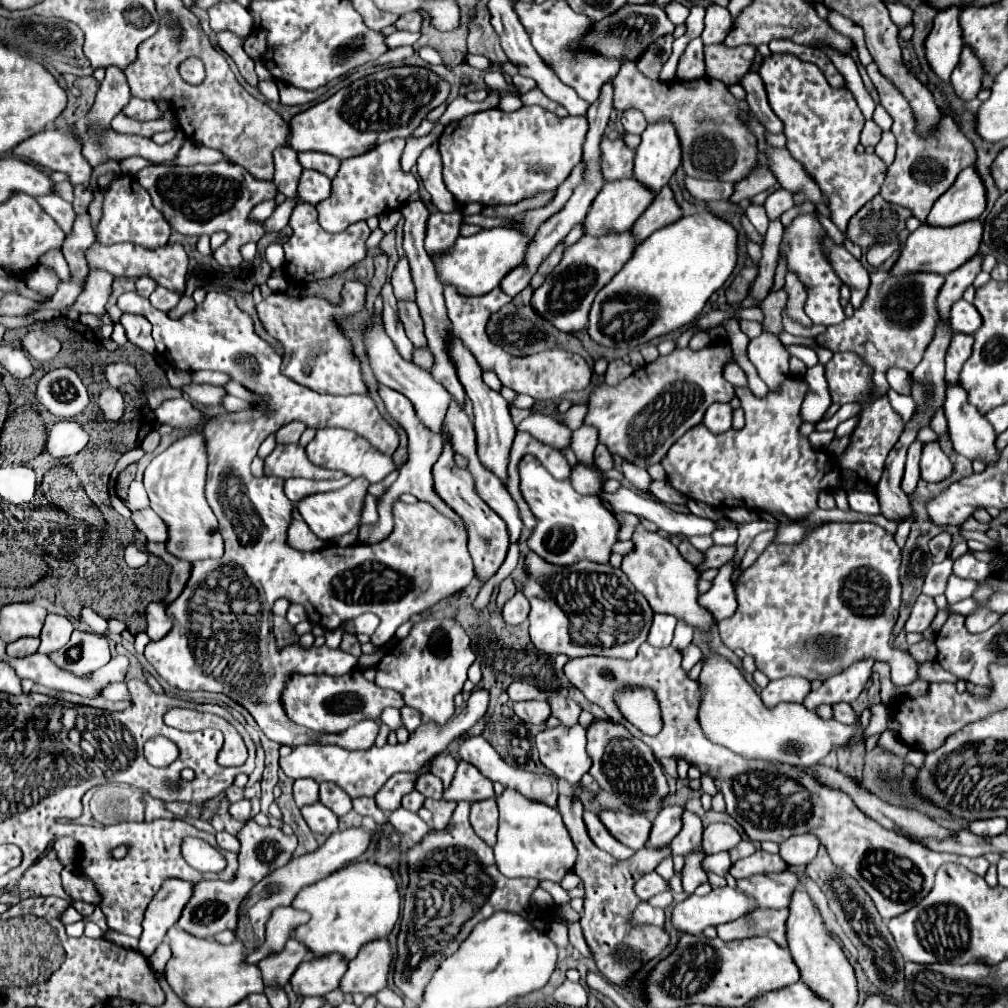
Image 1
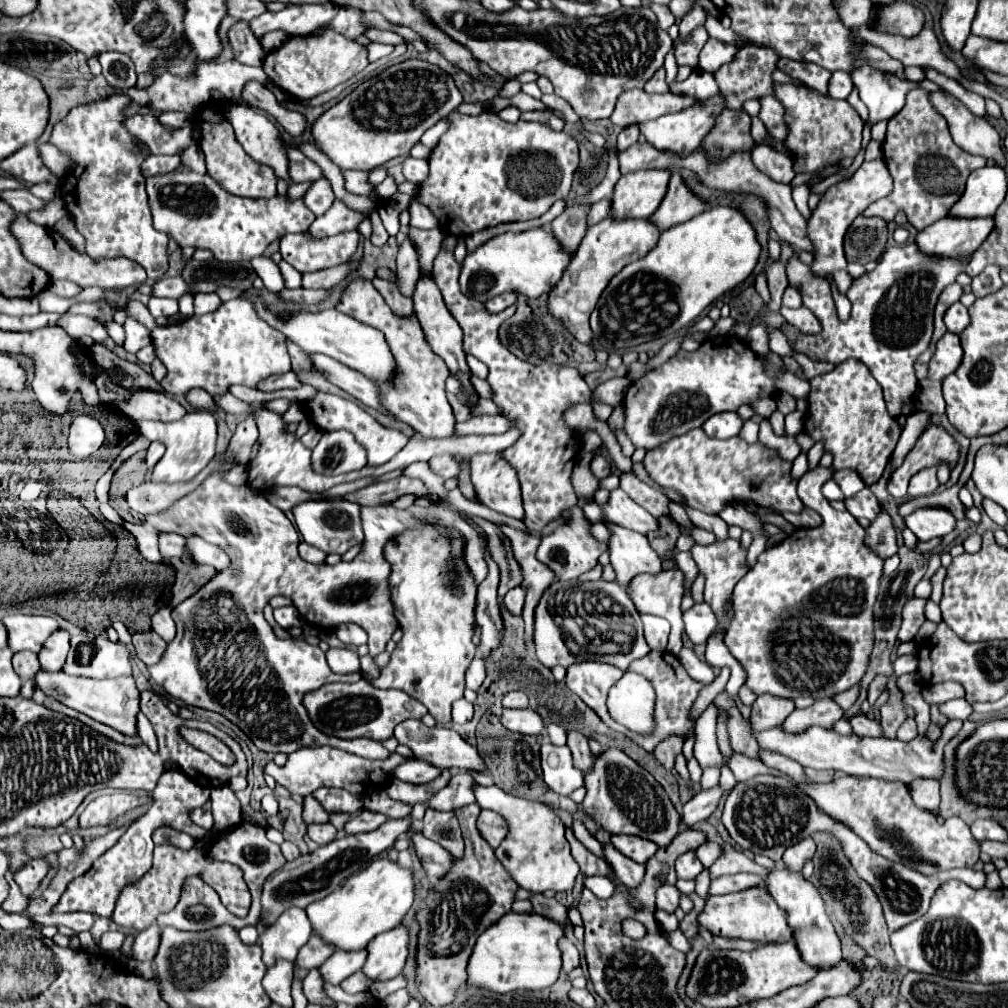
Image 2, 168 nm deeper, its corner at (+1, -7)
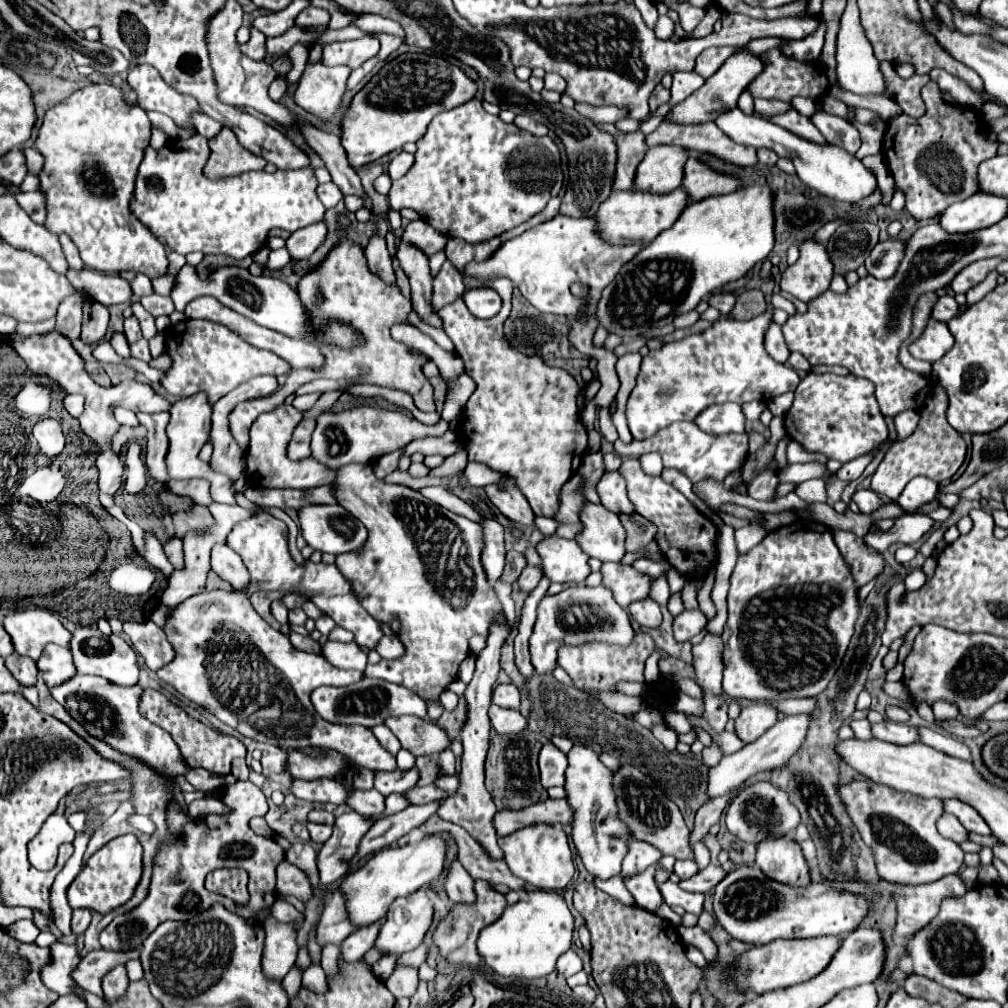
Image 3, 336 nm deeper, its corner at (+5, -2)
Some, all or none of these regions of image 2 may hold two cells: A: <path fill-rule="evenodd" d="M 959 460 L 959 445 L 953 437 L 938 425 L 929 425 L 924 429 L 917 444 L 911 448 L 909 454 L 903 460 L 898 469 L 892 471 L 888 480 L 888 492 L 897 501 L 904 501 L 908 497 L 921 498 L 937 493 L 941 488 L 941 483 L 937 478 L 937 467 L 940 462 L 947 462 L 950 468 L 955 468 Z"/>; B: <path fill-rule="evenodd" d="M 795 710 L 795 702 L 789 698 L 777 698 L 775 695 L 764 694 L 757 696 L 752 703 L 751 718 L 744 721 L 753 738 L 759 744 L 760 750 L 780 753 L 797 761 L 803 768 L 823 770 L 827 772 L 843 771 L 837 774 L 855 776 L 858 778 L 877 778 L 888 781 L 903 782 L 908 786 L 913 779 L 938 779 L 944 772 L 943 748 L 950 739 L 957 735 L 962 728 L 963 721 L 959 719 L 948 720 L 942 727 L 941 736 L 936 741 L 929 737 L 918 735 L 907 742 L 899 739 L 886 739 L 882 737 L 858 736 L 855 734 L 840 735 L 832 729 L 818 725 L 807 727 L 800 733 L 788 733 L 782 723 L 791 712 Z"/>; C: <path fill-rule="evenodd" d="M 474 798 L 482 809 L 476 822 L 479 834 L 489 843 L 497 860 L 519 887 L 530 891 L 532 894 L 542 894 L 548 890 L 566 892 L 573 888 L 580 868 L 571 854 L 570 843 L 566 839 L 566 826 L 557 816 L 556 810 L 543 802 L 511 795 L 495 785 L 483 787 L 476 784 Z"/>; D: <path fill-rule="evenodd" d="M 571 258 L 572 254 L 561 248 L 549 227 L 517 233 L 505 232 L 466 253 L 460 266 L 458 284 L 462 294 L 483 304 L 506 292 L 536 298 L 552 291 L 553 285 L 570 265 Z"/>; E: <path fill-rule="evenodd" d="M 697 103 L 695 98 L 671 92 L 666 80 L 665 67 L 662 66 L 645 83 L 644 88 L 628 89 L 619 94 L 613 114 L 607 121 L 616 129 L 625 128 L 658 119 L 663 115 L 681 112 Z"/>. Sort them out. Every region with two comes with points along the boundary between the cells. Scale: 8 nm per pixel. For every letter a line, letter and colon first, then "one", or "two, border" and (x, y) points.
A: two, border (936, 468), (933, 466), (925, 467), (909, 480), (907, 486), (907, 494), (909, 496)
B: two, border (750, 720), (751, 725), (757, 730), (771, 728), (777, 724), (781, 725)
C: two, border (482, 809), (493, 810), (506, 822), (505, 838), (494, 850)
D: one
E: two, border (643, 89), (649, 93), (662, 93), (667, 92), (669, 89)

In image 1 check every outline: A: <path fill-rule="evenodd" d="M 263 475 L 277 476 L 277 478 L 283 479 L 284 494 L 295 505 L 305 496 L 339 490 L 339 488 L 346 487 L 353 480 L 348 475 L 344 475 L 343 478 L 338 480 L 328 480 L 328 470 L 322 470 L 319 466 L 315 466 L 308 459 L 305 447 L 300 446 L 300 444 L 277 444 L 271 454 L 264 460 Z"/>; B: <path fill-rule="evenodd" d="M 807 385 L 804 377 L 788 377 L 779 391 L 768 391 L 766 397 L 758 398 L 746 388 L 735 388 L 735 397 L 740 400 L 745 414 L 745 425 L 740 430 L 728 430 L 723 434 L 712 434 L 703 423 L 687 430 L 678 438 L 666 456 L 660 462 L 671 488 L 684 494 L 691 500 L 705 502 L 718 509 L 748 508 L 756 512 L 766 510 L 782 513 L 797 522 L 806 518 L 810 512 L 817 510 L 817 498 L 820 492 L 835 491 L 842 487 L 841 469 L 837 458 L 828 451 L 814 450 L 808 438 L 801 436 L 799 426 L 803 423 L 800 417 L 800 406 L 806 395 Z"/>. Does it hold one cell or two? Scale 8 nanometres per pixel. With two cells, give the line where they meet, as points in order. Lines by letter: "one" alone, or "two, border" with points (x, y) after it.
A: two, border (327, 480), (296, 476), (288, 477), (284, 481)
B: one

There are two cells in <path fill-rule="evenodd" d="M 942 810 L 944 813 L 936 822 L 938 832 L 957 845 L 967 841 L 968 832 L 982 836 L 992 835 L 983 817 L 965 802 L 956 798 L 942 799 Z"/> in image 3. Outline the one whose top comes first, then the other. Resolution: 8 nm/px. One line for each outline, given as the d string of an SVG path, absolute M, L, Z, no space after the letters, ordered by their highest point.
M956 798L942 799L942 810L944 813L951 814L954 818L957 818L957 821L959 821L968 832L973 832L982 836L992 835L983 817L978 814L972 806L965 804L965 802L956 800Z
M942 813L942 816L936 822L938 832L944 838L952 840L952 842L959 843L967 841L967 829L957 821L951 814Z

